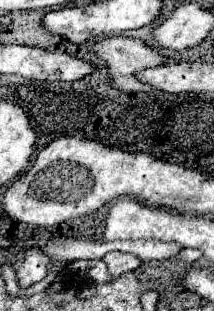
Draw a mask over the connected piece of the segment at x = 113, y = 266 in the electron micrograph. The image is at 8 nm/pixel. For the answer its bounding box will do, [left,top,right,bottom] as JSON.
[102,252,142,278]

